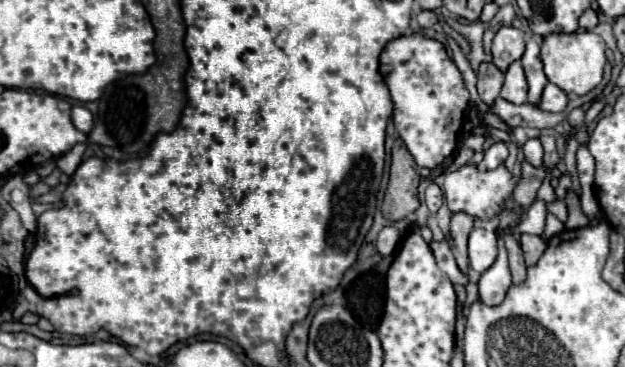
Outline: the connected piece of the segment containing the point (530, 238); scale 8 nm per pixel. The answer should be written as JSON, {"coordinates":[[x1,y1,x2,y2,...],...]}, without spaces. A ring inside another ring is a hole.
{"coordinates":[[520,235,520,245,524,251,524,261,526,265,534,265,538,261,538,257,546,251,546,241,542,237,536,235]]}

